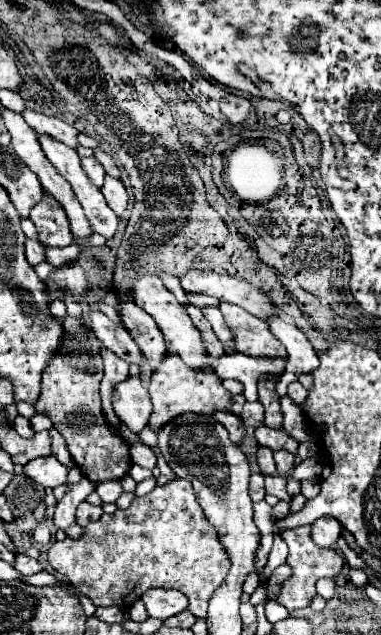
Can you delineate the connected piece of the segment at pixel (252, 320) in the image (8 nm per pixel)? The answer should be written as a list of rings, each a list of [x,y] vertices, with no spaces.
[[[221,301],[221,313],[225,323],[231,327],[237,339],[237,351],[245,355],[267,355],[267,357],[287,357],[285,347],[271,335],[265,321],[257,319],[255,315],[239,309],[237,305]]]

